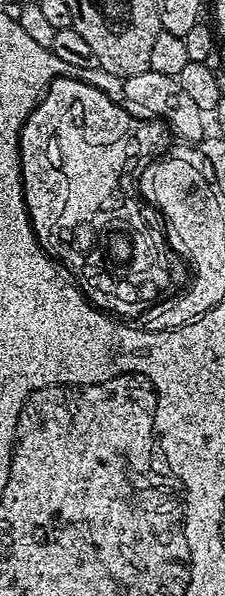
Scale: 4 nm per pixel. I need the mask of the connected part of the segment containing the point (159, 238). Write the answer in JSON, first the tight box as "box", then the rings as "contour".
{"box":[18,77,172,315],"contour":[[[55,77],[54,82],[46,88],[42,98],[38,100],[37,107],[28,115],[28,119],[22,125],[22,133],[18,136],[18,150],[22,164],[22,190],[26,200],[26,210],[30,216],[30,226],[34,229],[35,235],[38,236],[42,250],[61,262],[75,278],[82,277],[80,288],[87,298],[97,299],[96,304],[99,309],[109,311],[114,315],[126,315],[122,313],[137,315],[141,313],[145,306],[159,300],[167,292],[165,289],[170,285],[172,250],[166,243],[164,226],[154,206],[147,205],[138,189],[138,180],[143,167],[149,161],[153,161],[155,157],[165,153],[168,148],[166,133],[168,134],[168,129],[163,122],[157,119],[147,119],[142,115],[135,115],[129,108],[123,107],[115,98],[104,95],[96,87],[88,87],[88,83],[80,83],[76,79]]]}

